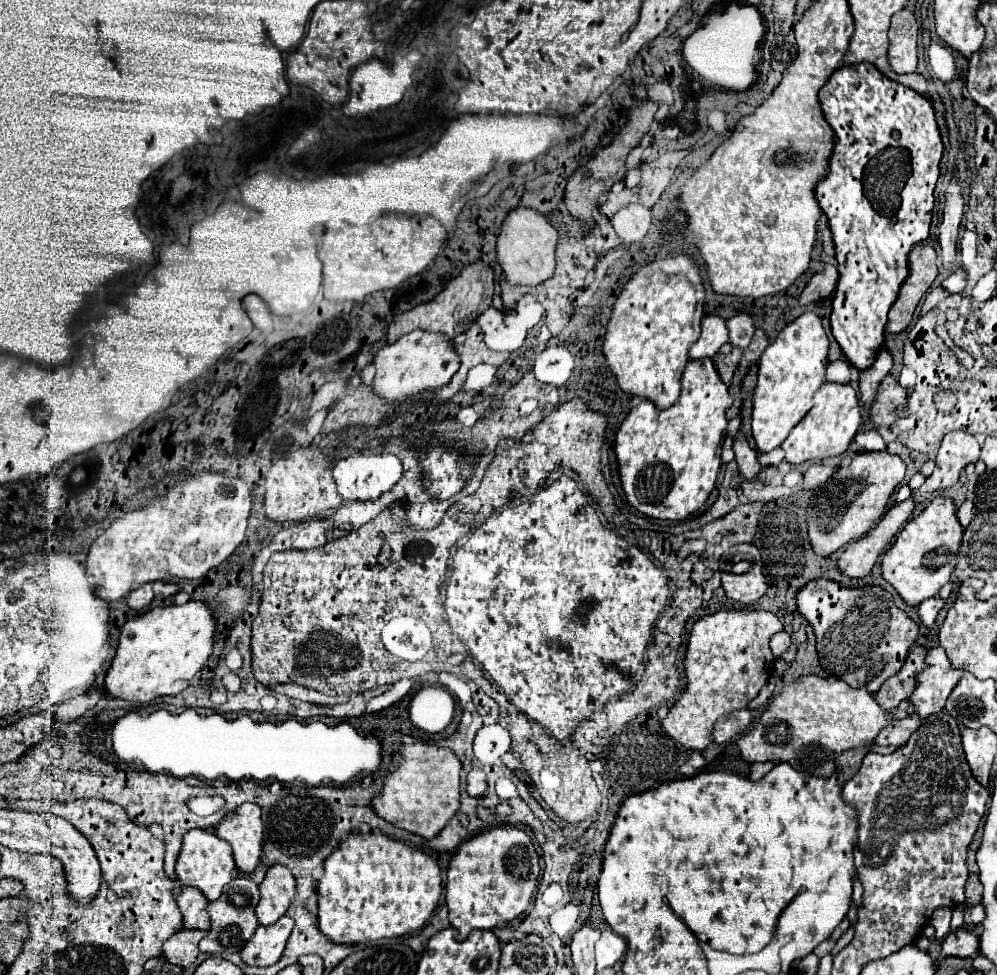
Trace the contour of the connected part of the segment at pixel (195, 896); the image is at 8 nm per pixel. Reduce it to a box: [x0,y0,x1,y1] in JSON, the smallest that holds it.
[177,886,211,930]

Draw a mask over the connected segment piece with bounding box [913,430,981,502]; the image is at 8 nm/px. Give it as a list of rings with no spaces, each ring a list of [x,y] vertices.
[[[963,430],[945,434],[937,460],[935,460],[937,466],[935,466],[933,474],[927,478],[927,482],[919,490],[913,490],[913,496],[917,496],[919,502],[923,502],[927,494],[939,490],[939,488],[955,486],[963,468],[969,462],[979,460],[979,450],[981,450],[981,446],[973,434],[967,434]]]

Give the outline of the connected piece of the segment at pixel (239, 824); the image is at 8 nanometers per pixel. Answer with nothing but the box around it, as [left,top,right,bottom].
[215,804,263,874]

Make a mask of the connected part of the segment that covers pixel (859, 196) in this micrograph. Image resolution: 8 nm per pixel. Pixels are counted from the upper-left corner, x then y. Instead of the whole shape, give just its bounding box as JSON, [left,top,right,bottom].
[817,62,943,372]

